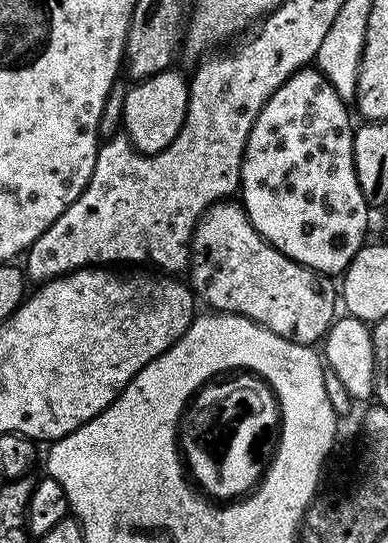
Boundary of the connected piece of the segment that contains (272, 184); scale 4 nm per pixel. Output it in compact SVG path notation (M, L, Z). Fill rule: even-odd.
M306 67L295 71L295 75L291 75L291 79L287 79L287 83L283 83L283 87L279 87L279 91L275 91L275 95L271 95L271 99L267 99L263 111L259 111L259 119L255 119L255 123L251 127L251 135L247 139L245 148L245 158L241 164L239 201L244 205L245 213L251 219L255 231L259 231L259 235L263 239L267 239L267 243L271 243L279 251L283 251L283 255L287 255L295 263L306 265L316 273L326 275L344 274L351 259L360 251L361 246L366 244L365 232L369 229L369 213L371 213L370 205L363 199L363 191L359 191L359 179L355 175L355 163L353 162L355 125L354 122L349 122L349 113L345 109L348 109L346 102L342 101L340 95L329 86L328 79L319 70L315 67Z

